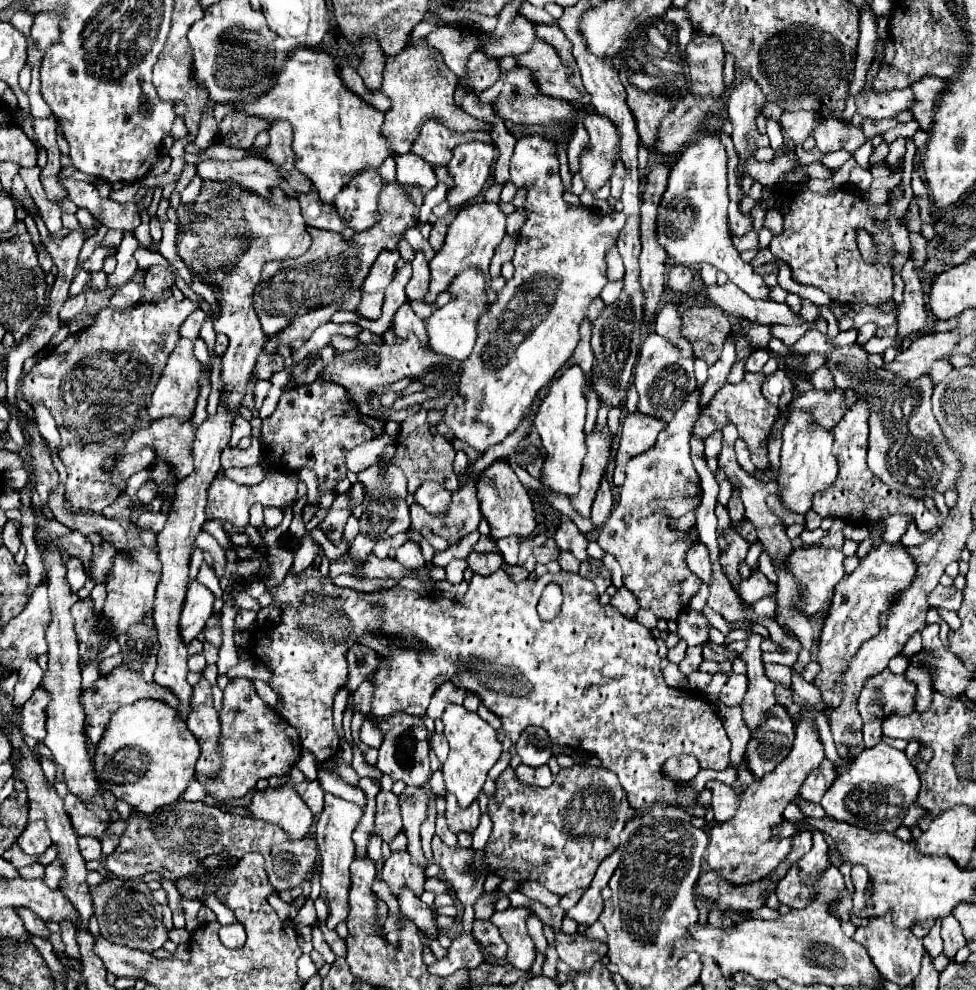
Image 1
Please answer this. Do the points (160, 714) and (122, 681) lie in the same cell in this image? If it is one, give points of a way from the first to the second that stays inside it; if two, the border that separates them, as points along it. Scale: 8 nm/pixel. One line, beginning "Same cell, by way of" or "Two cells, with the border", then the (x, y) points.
Two cells, with the border (103, 737), (112, 715), (118, 709), (132, 705), (136, 701), (157, 699), (164, 701), (165, 704), (171, 705), (173, 708), (178, 708)

